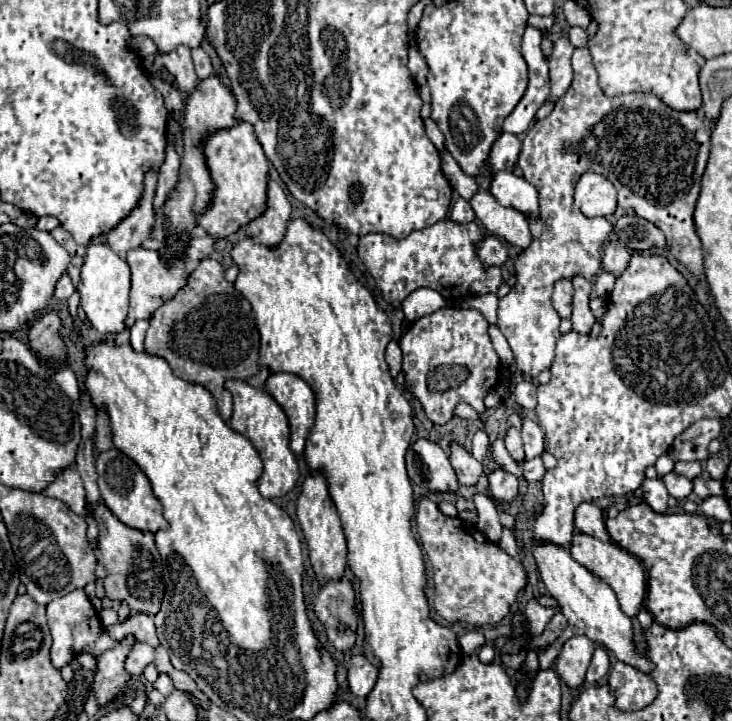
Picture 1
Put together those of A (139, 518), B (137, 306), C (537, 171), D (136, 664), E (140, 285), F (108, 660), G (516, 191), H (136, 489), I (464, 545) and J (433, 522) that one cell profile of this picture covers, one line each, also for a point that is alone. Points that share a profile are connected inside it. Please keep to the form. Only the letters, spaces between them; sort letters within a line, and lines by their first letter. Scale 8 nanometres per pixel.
A H
B E
C
D
F
G
I J

